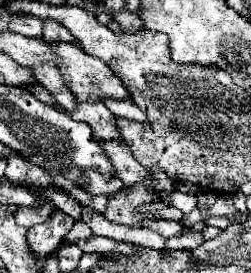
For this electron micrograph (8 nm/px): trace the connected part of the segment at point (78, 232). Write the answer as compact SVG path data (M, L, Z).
M75 220L75 224L73 224L71 232L63 238L63 244L71 244L71 242L75 242L75 240L89 238L89 236L91 236L91 232L87 230L87 224L85 224L83 220Z

